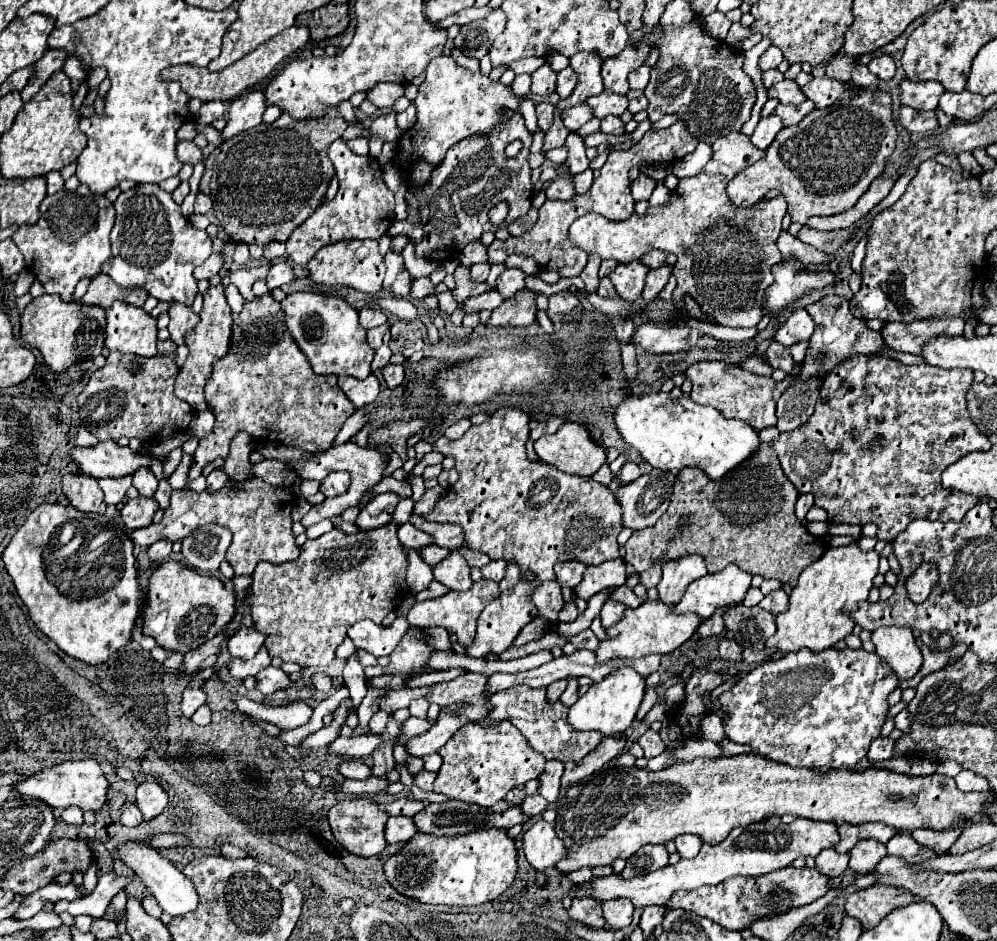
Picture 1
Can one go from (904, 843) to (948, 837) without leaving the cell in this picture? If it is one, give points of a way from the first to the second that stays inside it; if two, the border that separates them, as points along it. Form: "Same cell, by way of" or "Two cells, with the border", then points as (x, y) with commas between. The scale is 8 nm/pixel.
Two cells, with the border (911, 834), (919, 845), (938, 854)

